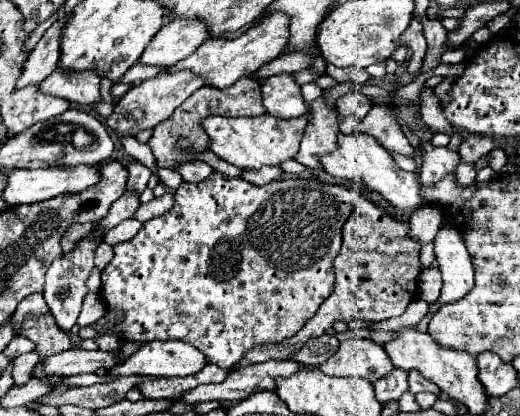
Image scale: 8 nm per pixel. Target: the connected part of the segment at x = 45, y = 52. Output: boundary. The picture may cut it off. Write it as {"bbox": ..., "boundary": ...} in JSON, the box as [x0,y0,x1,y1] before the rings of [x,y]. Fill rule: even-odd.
{"bbox":[16,17,68,89],"boundary":[[[62,17],[60,21],[56,21],[46,33],[44,37],[38,41],[38,45],[30,51],[28,59],[24,61],[24,69],[16,81],[16,89],[22,89],[26,85],[38,85],[40,81],[44,81],[58,65],[58,57],[60,57],[60,29],[66,23],[68,17]]]}

